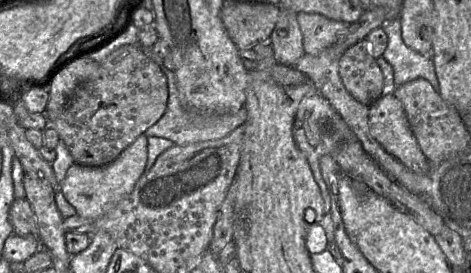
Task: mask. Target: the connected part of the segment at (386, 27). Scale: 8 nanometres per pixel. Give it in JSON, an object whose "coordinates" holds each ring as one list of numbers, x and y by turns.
{"coordinates":[[400,19,385,21,381,27,388,35,388,45,381,57,393,67,397,87,423,78,439,92,439,81,432,55,422,55,404,42]]}

